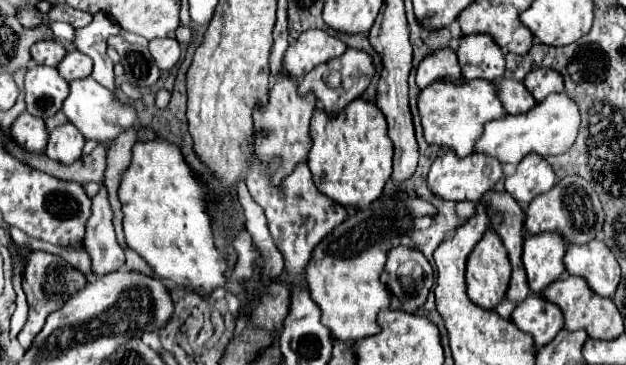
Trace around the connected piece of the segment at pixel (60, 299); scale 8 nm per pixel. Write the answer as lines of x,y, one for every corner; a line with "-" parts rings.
32,251
26,259
24,271
22,271
22,289
28,297
28,305
30,305
30,313
28,313
28,321
24,325
24,329
18,335
18,341
24,349
28,349
36,337
38,331
42,331
46,317
52,311
58,311
66,299
70,299
70,295
78,293
82,287
86,285
86,277
74,269
72,265
68,265
62,257
54,255
54,253
46,253
46,251

